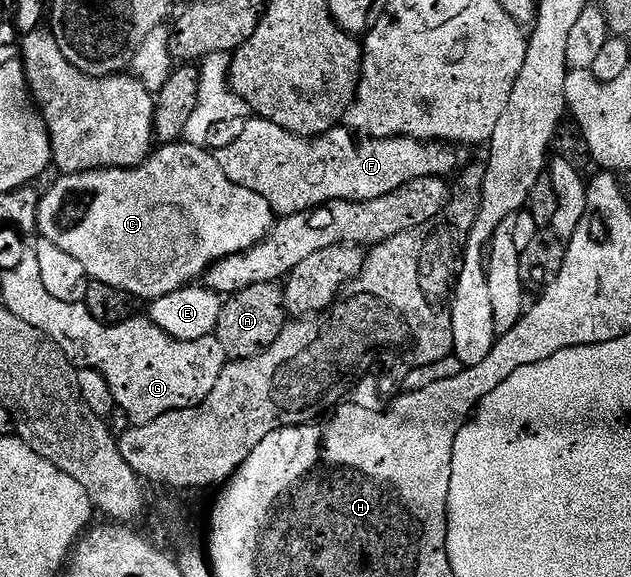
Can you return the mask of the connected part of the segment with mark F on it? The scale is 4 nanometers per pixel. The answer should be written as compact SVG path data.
M256 115L242 120L240 125L241 134L230 145L216 150L219 167L223 167L223 175L231 183L263 195L277 215L302 213L329 201L379 199L379 195L391 195L391 191L416 177L448 178L458 168L458 150L440 141L355 135L348 127L338 127L316 137L300 137Z

